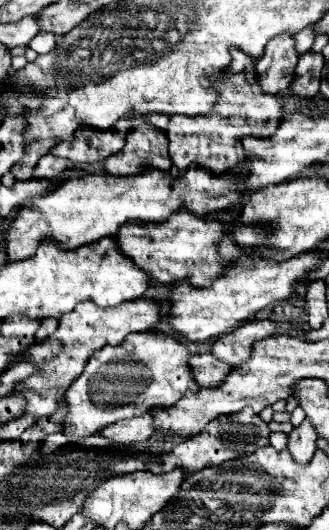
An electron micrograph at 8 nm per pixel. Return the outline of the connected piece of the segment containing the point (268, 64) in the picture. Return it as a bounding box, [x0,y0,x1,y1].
[256,32,300,94]

